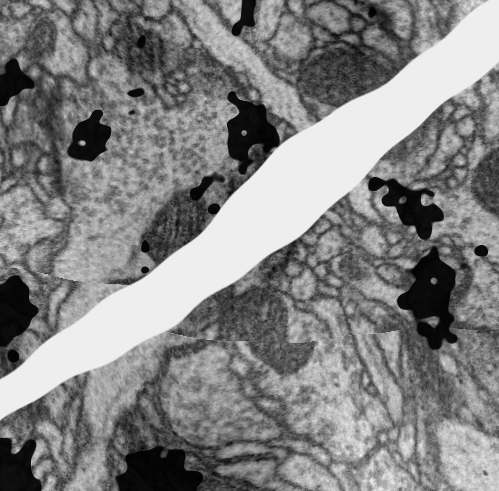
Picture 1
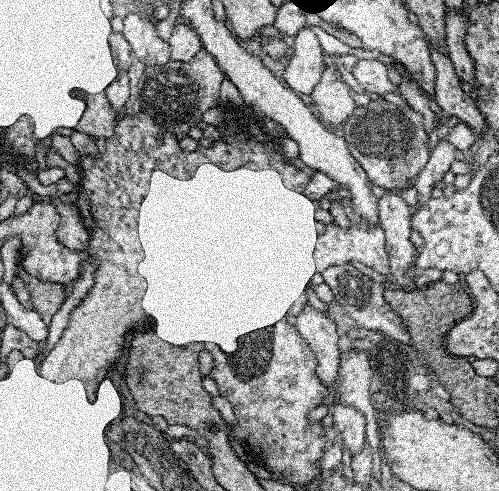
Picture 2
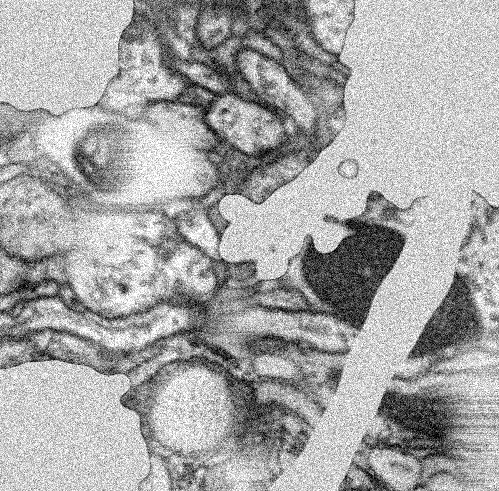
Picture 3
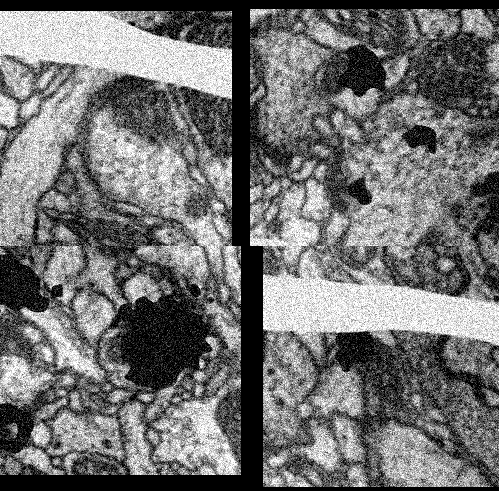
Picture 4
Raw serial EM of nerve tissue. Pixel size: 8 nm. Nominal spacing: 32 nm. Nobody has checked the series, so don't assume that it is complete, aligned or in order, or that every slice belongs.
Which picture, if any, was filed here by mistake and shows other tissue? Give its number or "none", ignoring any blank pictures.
3

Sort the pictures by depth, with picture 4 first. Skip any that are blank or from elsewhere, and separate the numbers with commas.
4, 2, 1

